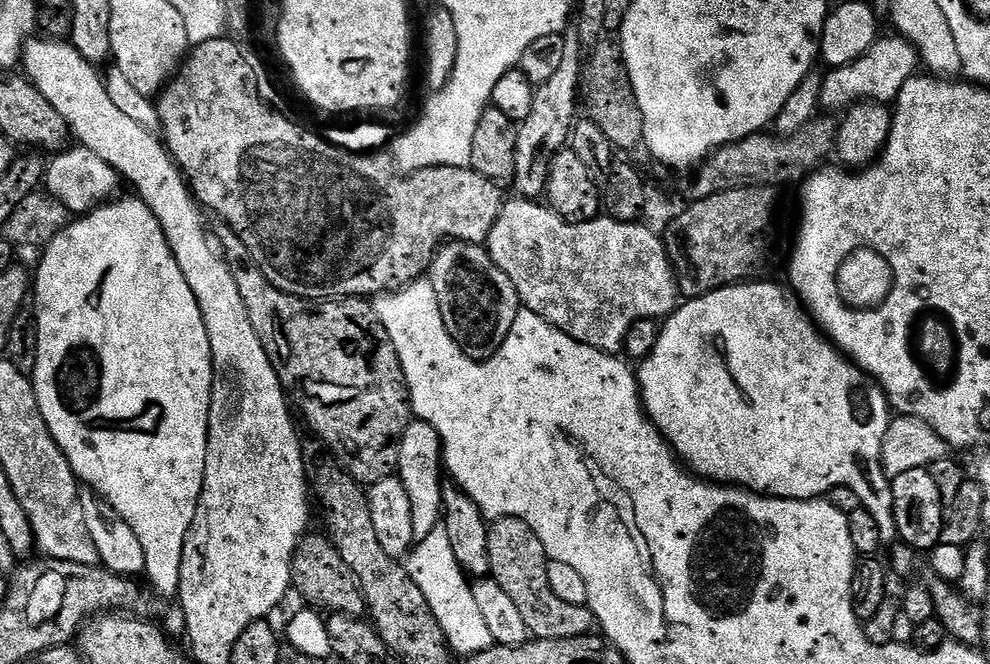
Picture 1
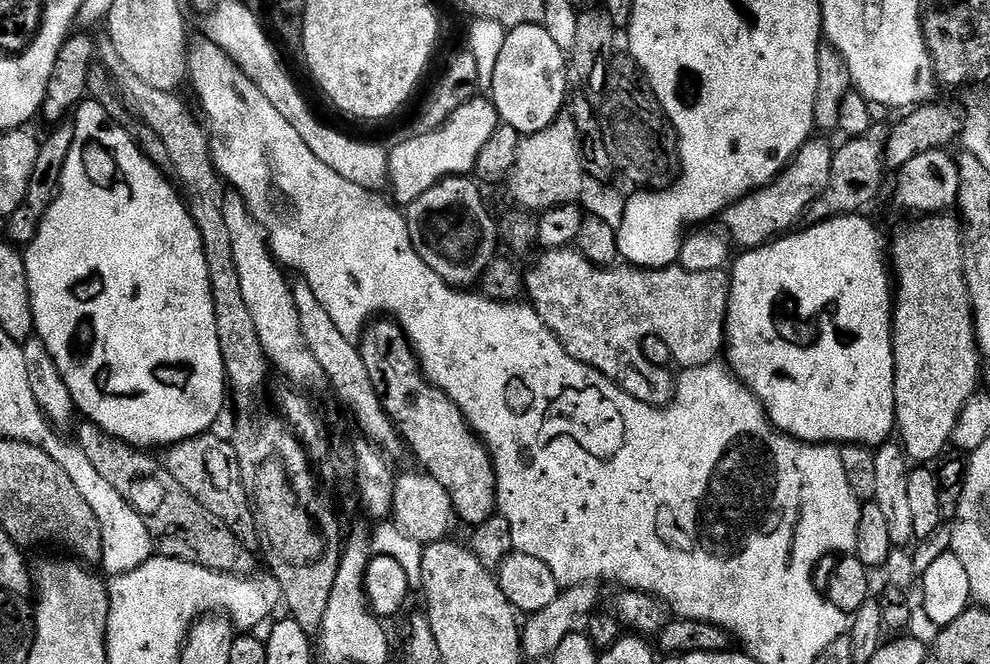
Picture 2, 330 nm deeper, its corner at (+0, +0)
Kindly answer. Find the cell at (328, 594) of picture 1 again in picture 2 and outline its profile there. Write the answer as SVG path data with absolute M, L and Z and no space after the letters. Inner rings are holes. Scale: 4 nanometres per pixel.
M212 435L195 436L183 440L180 444L171 445L166 452L168 457L163 457L162 463L170 470L170 474L174 474L174 478L178 478L182 490L194 494L194 498L198 498L198 502L202 502L202 506L206 506L210 514L222 518L222 522L230 526L230 530L236 535L238 542L246 546L246 550L256 552L260 546L260 536L256 532L256 523L246 494L246 486L242 484L238 454L234 450L231 439L224 437L223 440L220 436Z

